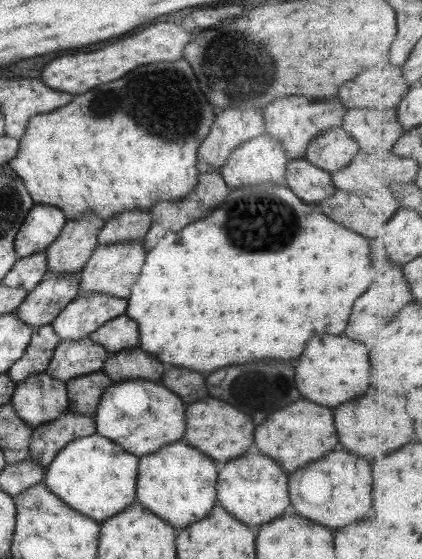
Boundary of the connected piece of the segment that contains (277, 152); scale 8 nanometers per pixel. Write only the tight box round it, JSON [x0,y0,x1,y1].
[218,133,288,189]

